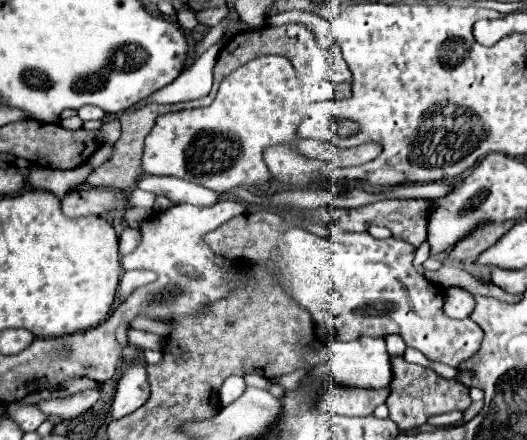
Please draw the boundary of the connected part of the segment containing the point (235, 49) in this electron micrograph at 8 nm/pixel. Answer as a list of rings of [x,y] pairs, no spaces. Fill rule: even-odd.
[[[286,24],[286,26],[268,26],[268,28],[262,28],[262,30],[252,30],[252,32],[240,32],[236,34],[218,54],[218,62],[214,66],[214,83],[210,94],[207,99],[197,101],[195,107],[202,107],[210,105],[215,96],[220,82],[224,76],[228,76],[234,68],[240,68],[242,64],[246,64],[248,60],[252,58],[258,58],[258,56],[266,56],[266,54],[280,54],[280,56],[286,56],[286,58],[294,58],[298,56],[300,52],[306,52],[306,50],[314,50],[316,48],[316,40],[312,36],[312,32],[302,26],[302,24]],[[202,103],[202,104],[201,104]]]

